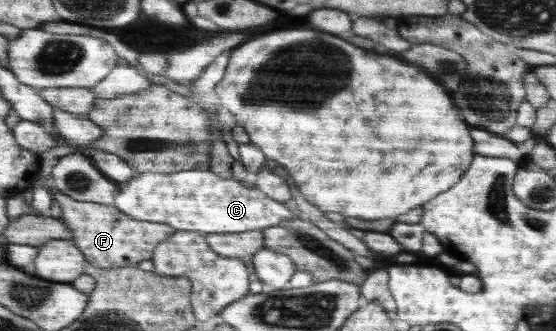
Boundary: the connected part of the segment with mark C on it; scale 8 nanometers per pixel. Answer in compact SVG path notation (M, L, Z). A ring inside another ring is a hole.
M209 168L179 170L172 174L144 173L138 177L133 175L128 183L118 185L112 205L140 221L166 224L175 230L199 232L204 235L261 230L298 218L298 215L286 208L286 204L268 197L258 186L245 187L243 182L237 182L233 177L221 178Z

